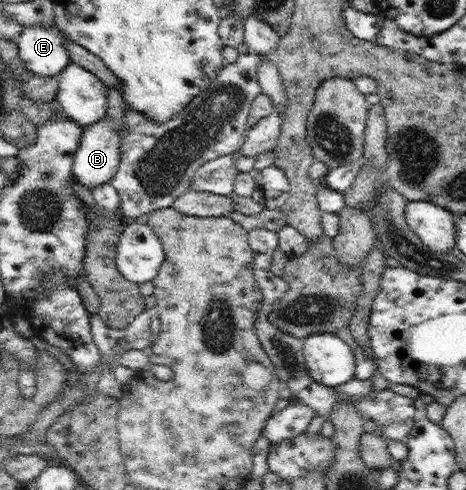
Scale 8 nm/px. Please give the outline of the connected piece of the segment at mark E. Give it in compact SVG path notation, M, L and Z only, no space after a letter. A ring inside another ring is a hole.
M53 21L49 26L33 24L21 30L17 37L19 57L31 72L58 77L69 64L64 32Z

